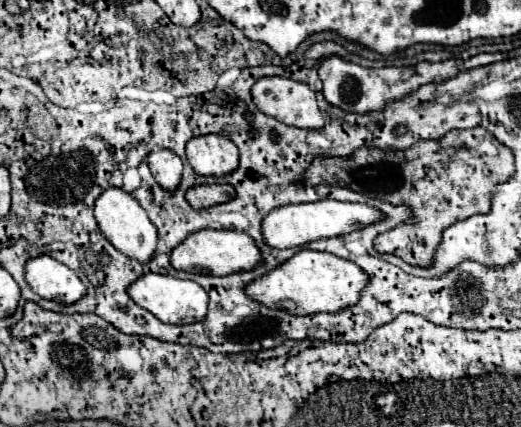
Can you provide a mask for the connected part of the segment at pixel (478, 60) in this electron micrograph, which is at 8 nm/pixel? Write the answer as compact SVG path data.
M333 54L333 56L327 56L327 58L321 60L319 78L323 82L323 94L325 94L325 100L329 104L339 106L347 112L365 114L365 112L371 112L371 110L381 110L387 100L403 98L403 96L407 96L409 92L417 90L419 86L423 86L427 82L441 82L441 80L457 76L461 70L485 66L485 64L499 62L499 60L505 60L505 54L477 54L469 60L449 58L449 60L443 60L443 62L419 62L413 68L395 68L395 66L365 68L365 66L353 64L345 58Z

